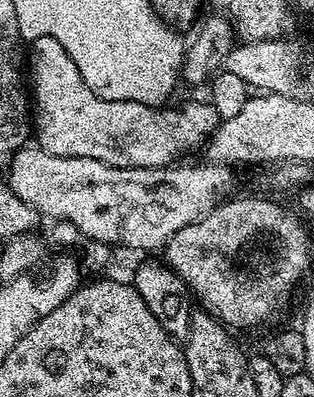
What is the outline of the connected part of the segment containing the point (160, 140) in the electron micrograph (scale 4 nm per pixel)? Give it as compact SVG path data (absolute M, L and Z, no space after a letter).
M38 36L31 39L30 46L32 51L26 54L26 70L30 75L30 102L34 107L34 138L37 138L39 149L50 152L54 156L62 156L63 158L89 158L90 160L102 160L102 164L110 164L118 168L167 168L180 158L183 154L188 154L191 150L196 150L205 145L211 138L217 126L220 125L222 119L216 115L216 110L207 101L204 102L184 102L177 110L164 110L168 108L157 108L155 106L147 106L141 102L127 102L126 100L102 100L102 96L94 96L94 92L90 92L90 88L86 84L86 80L82 80L82 76L78 72L78 64L74 64L74 60L70 60L70 56L66 52L66 48L62 48L62 44L58 44L58 40L54 40L54 36Z

